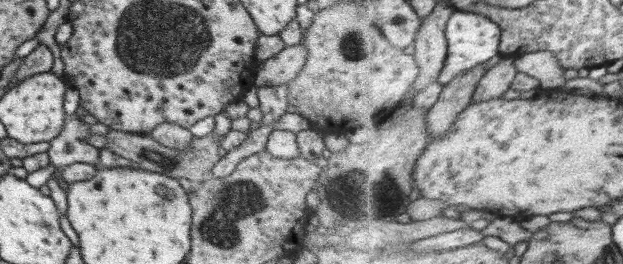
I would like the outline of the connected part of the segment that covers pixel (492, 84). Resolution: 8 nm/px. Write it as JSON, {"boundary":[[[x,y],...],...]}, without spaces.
{"boundary":[[[514,57],[495,60],[493,67],[479,81],[473,101],[481,102],[504,95],[511,88],[518,72]]]}

